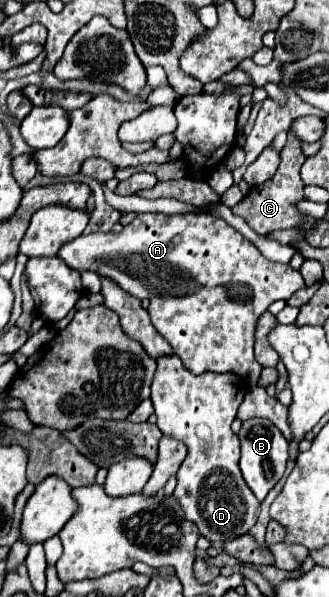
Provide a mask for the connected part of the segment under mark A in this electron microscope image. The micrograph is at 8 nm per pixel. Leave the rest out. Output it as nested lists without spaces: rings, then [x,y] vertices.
[[[137,213],[137,217],[125,225],[121,233],[97,231],[91,235],[79,235],[61,247],[57,257],[61,257],[67,267],[73,267],[79,273],[99,273],[101,277],[117,283],[129,295],[149,299],[147,311],[153,327],[173,347],[175,355],[191,373],[201,375],[205,371],[231,371],[245,377],[249,385],[257,385],[261,375],[261,365],[253,357],[257,319],[273,301],[287,301],[295,291],[303,289],[305,283],[299,271],[293,271],[289,265],[265,259],[253,243],[243,241],[245,237],[239,231],[209,213]]]

